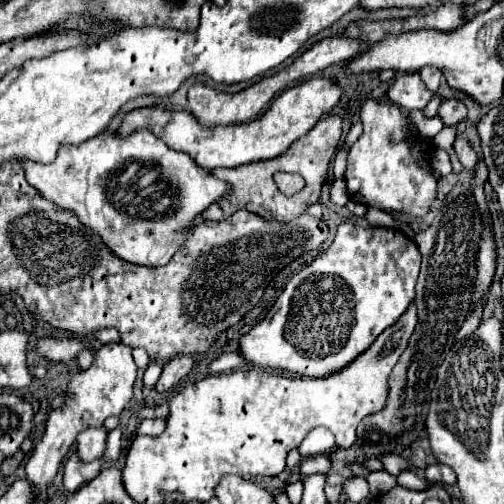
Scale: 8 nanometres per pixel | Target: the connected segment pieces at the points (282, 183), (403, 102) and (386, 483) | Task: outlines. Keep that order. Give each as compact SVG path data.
M279 172L274 175L274 180L286 196L292 196L305 187L304 179L297 174Z
M401 74L401 76L397 76L391 82L391 86L387 90L387 96L393 104L401 106L407 112L423 110L429 104L429 100L433 98L433 94L421 82L419 74Z
M379 470L379 472L371 472L367 476L367 482L371 486L371 494L381 494L381 490L391 490L397 480L389 472Z

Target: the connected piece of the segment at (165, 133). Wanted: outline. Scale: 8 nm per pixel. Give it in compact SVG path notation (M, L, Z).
M313 78L305 84L299 84L279 94L273 106L265 114L249 122L235 124L235 126L203 126L189 110L173 112L161 106L143 108L143 110L133 110L127 114L127 118L119 126L119 134L131 134L133 130L149 128L149 130L155 130L155 134L169 148L189 154L199 166L207 170L237 168L243 164L261 162L261 160L283 154L295 140L305 136L321 120L323 114L329 114L333 106L343 98L343 94L345 94L343 88L335 80Z

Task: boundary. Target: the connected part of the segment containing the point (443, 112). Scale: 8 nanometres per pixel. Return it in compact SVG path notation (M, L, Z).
M451 98L451 100L441 102L437 114L439 114L439 118L443 120L445 126L457 126L459 122L463 122L467 118L467 108L461 100Z

